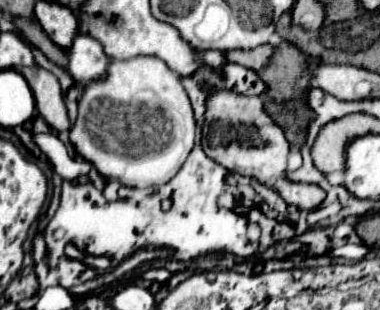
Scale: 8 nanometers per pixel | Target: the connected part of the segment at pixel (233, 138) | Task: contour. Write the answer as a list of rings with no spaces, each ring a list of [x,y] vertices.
[[[213,91],[207,101],[205,121],[209,121],[209,133],[203,149],[213,161],[233,173],[255,177],[263,185],[277,189],[277,193],[287,203],[299,209],[313,211],[325,201],[327,193],[319,185],[293,183],[287,179],[289,141],[285,139],[283,129],[265,111],[263,101],[259,97],[239,95],[235,91]]]

